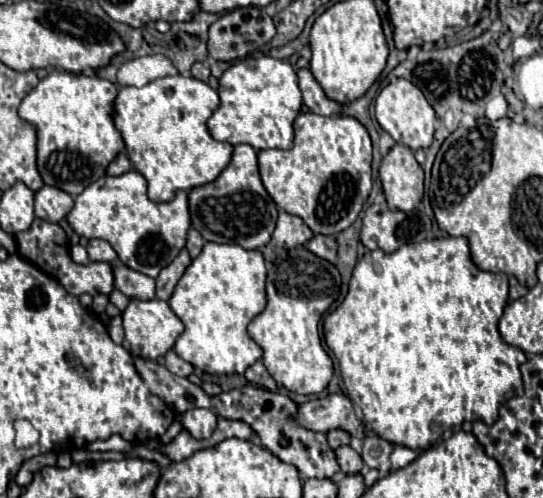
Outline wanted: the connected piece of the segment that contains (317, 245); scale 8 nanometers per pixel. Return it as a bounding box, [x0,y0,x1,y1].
[304,236,338,262]

